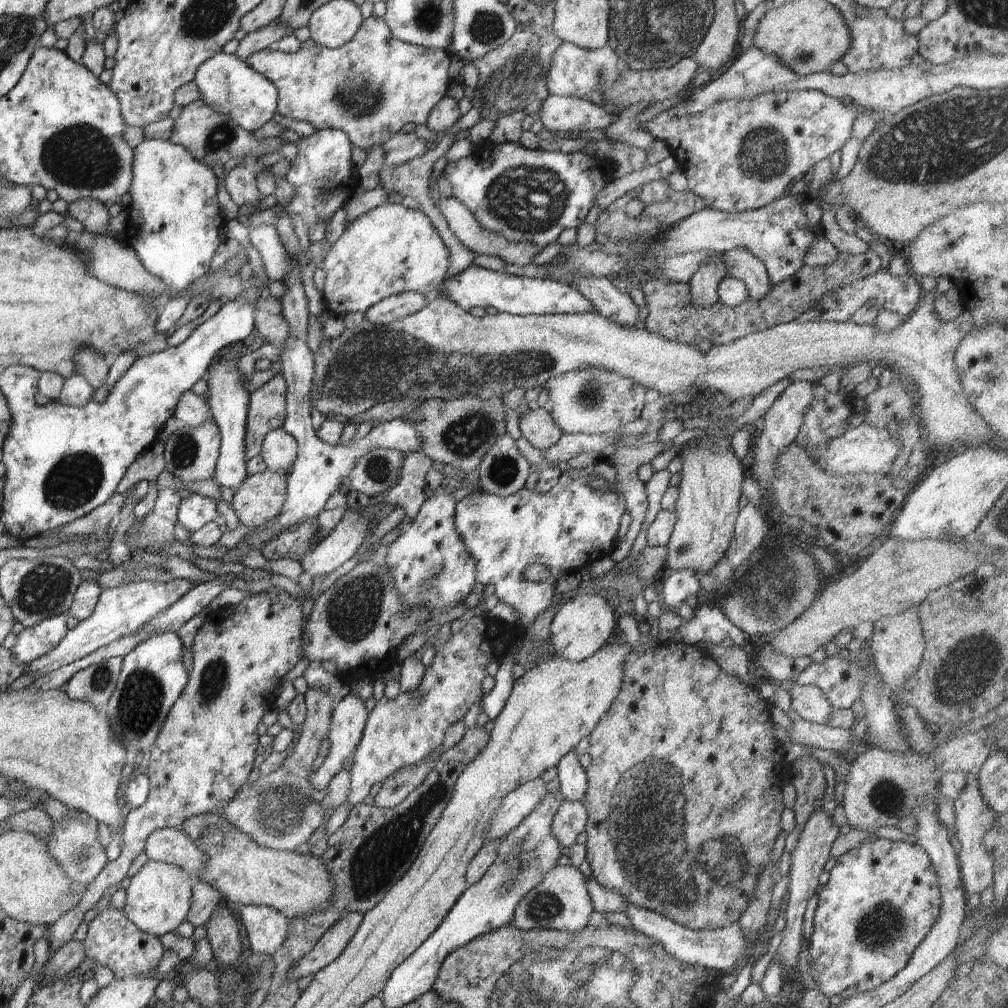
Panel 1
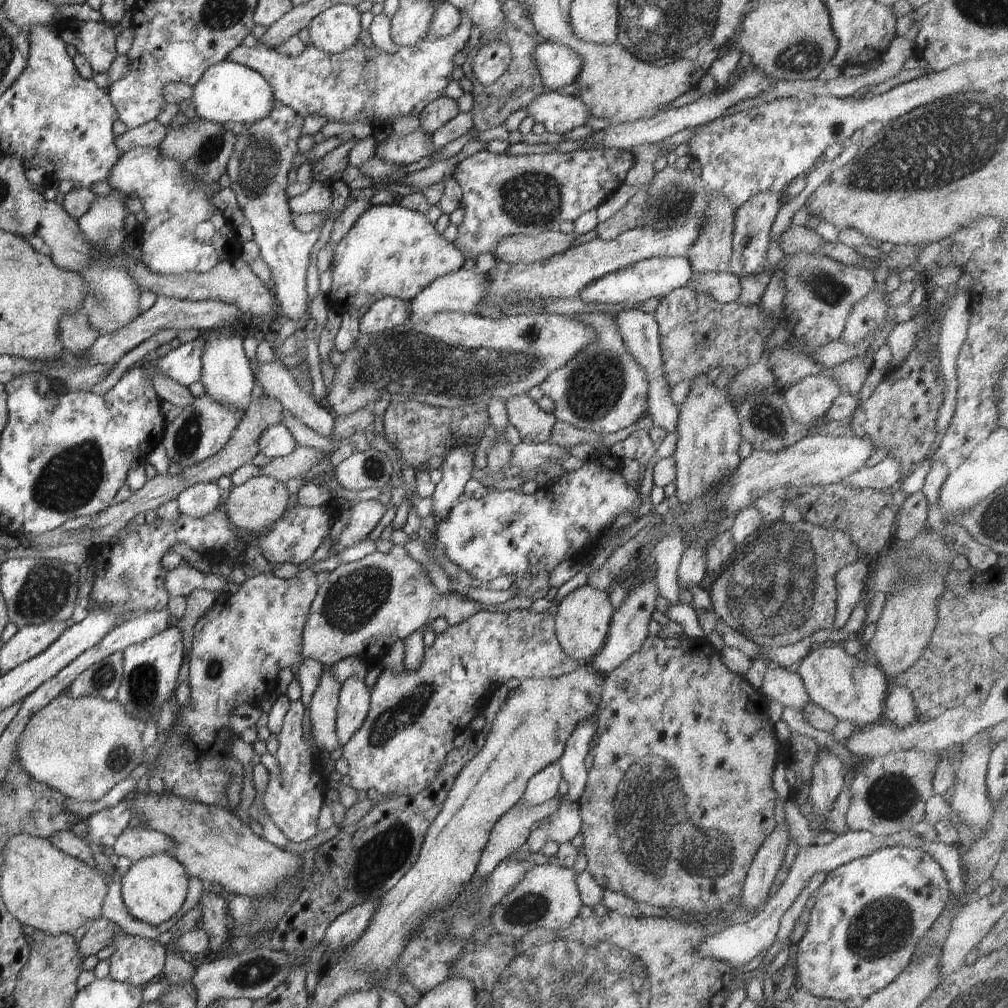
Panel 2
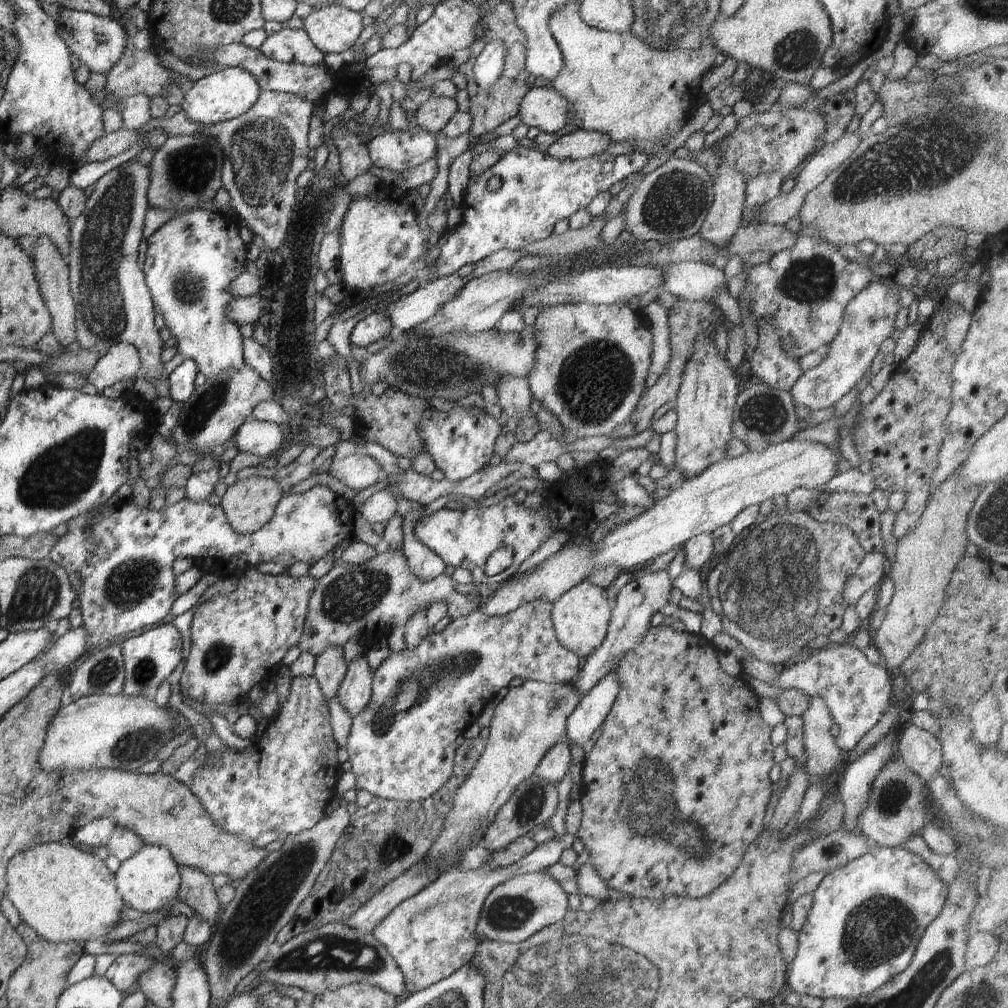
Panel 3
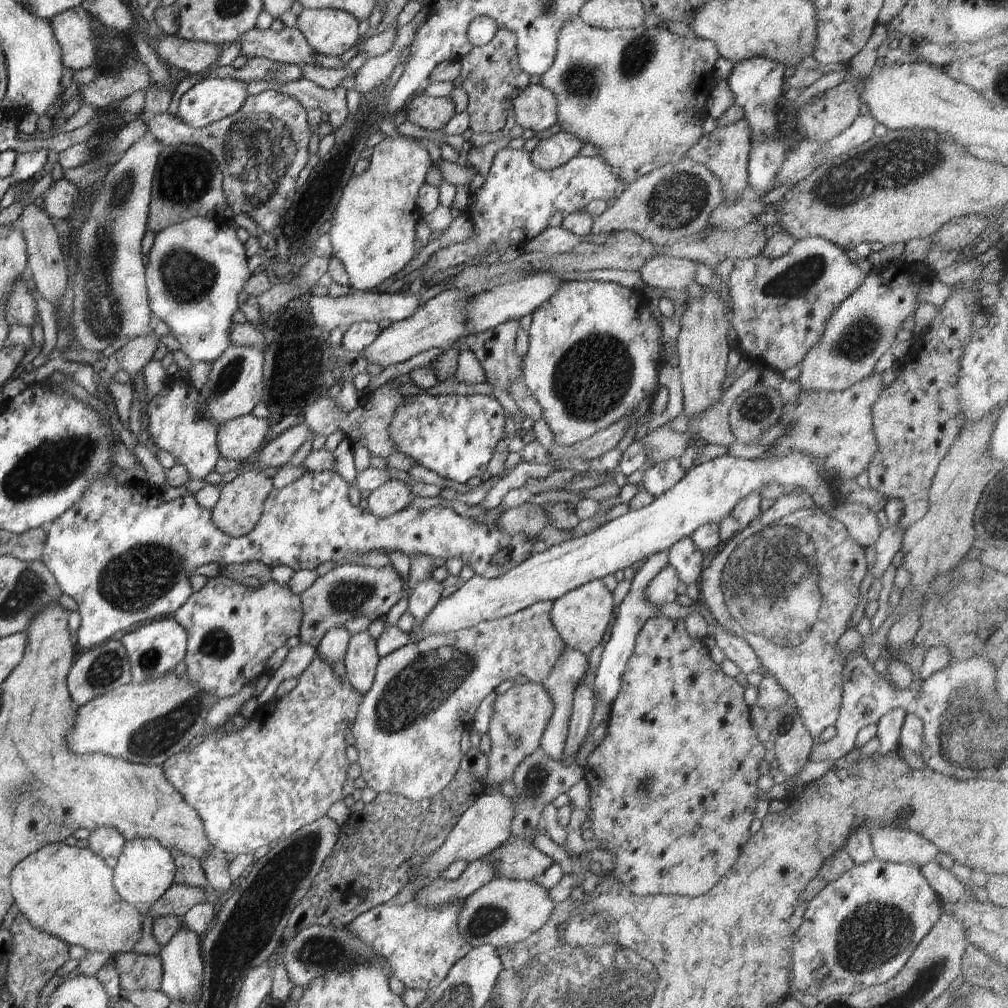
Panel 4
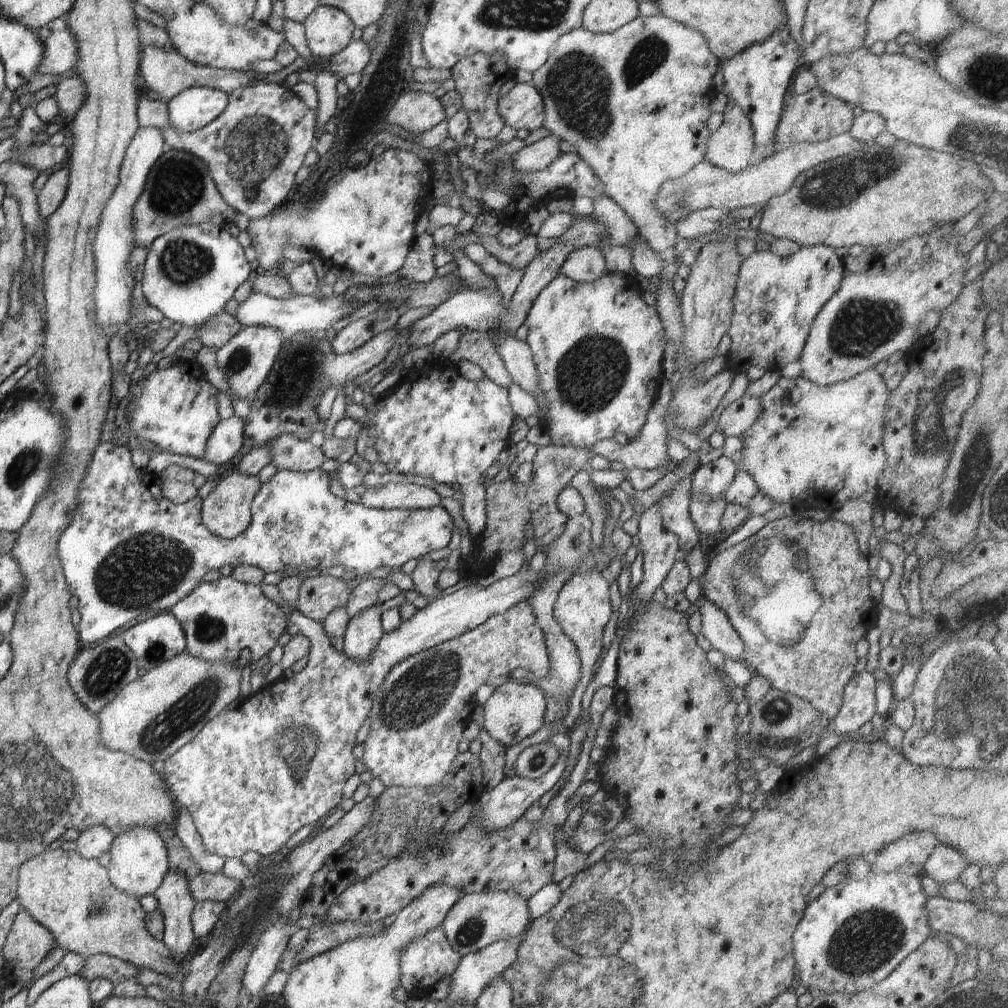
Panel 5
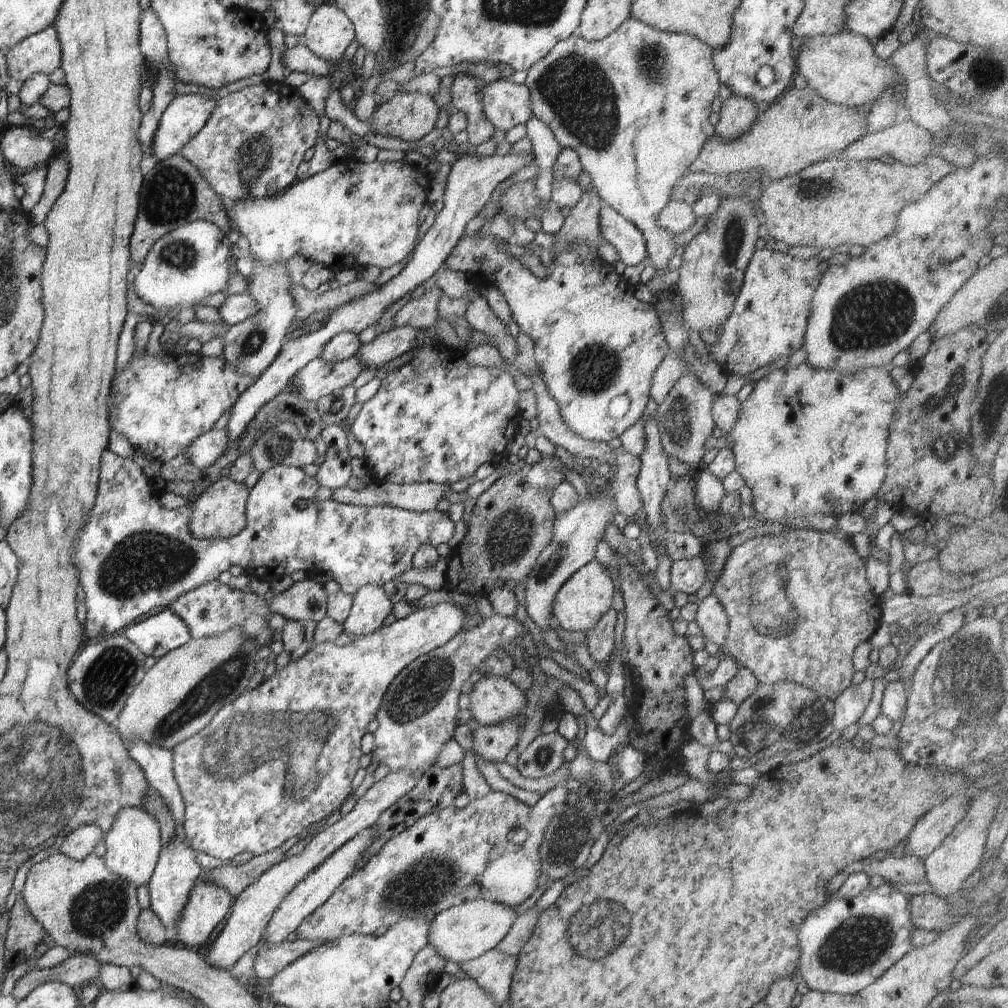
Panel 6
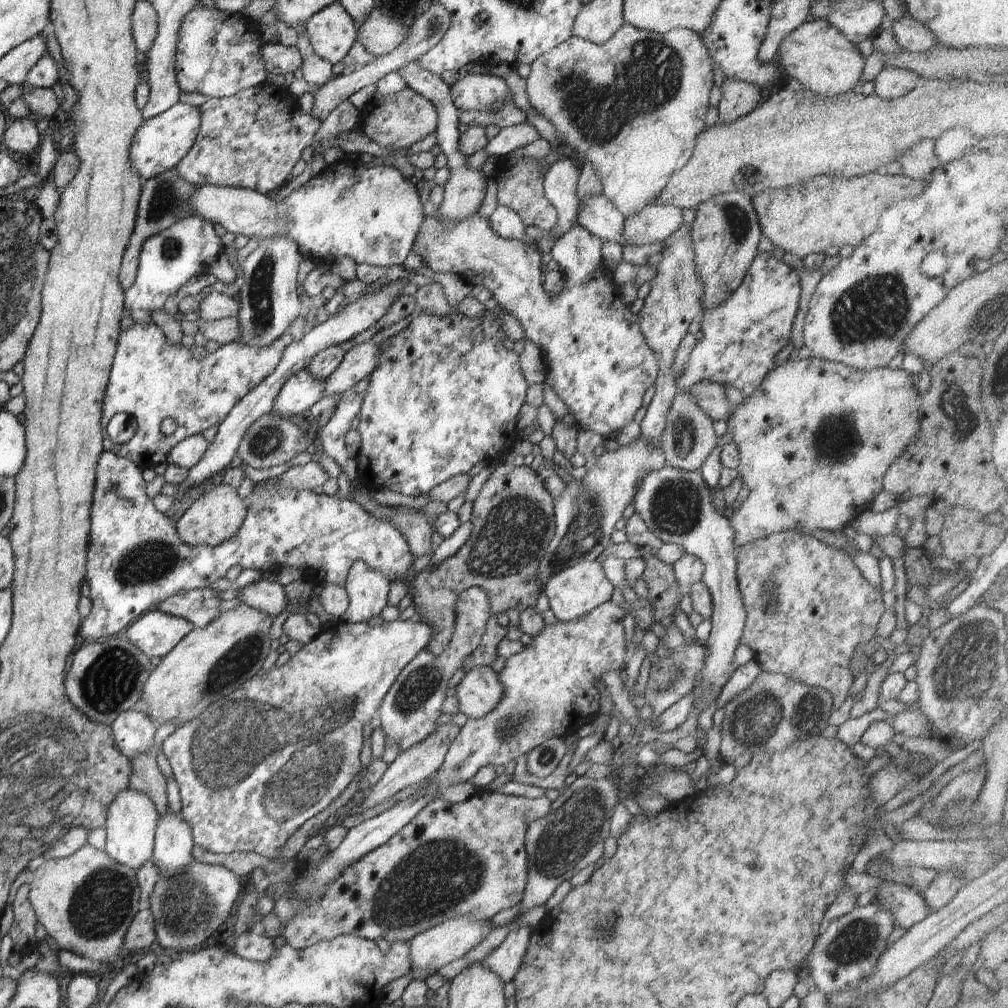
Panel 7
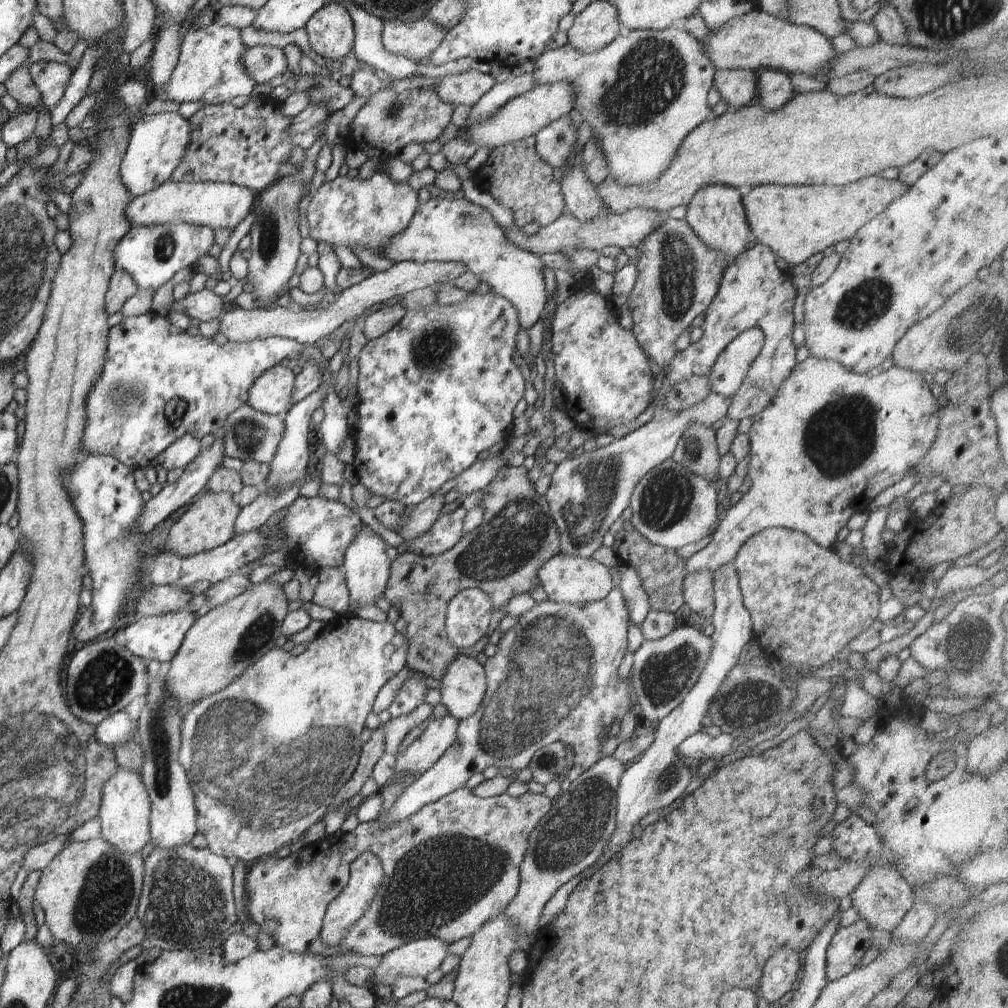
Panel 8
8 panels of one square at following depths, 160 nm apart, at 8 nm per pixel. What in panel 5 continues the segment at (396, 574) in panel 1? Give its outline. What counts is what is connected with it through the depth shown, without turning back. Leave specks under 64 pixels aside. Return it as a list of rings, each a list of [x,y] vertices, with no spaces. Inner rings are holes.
[[[434,358],[430,362],[411,368],[409,376],[381,398],[373,400],[372,410],[368,410],[366,432],[374,434],[373,450],[378,452],[378,461],[388,467],[388,471],[406,476],[432,478],[437,483],[460,484],[464,520],[475,530],[486,525],[486,490],[482,474],[499,459],[502,450],[509,448],[510,429],[515,414],[508,400],[509,388],[502,388],[490,378],[466,380],[451,362]]]

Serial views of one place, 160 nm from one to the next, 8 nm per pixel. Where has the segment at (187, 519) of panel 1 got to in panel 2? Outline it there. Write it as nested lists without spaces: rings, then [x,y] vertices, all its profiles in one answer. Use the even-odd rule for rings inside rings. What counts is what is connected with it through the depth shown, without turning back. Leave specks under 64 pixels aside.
[[[216,482],[193,484],[177,496],[179,512],[189,517],[206,516],[219,507],[220,498],[220,487]]]

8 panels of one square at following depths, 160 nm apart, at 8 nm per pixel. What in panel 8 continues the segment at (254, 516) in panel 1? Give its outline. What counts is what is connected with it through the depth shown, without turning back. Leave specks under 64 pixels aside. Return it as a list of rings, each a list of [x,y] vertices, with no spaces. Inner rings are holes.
[[[205,491],[189,505],[187,512],[173,524],[166,542],[166,550],[176,556],[194,556],[223,546],[234,537],[234,526],[240,514],[237,496],[228,492]]]

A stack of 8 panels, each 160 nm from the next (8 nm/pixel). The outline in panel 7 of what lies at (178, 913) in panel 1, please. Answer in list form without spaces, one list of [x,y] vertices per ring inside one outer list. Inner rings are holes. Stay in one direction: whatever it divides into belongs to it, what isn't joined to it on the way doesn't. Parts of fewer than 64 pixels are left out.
[[[131,788],[118,792],[118,796],[114,798],[107,810],[106,826],[104,826],[107,834],[104,849],[106,854],[114,862],[137,872],[149,860],[153,860],[158,815],[154,803],[146,794]]]

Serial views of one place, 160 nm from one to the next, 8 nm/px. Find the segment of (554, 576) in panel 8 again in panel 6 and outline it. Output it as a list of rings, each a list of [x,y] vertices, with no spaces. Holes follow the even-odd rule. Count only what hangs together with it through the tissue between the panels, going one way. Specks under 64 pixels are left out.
[[[591,561],[577,572],[558,590],[552,613],[558,619],[564,630],[574,632],[590,632],[598,620],[612,608],[614,583],[610,579],[609,570],[603,568],[597,561]]]

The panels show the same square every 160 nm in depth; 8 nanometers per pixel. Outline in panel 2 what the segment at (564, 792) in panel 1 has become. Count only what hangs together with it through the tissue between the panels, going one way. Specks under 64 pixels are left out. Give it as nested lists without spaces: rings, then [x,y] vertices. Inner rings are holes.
[[[597,716],[579,722],[566,741],[564,752],[559,758],[561,773],[569,784],[567,800],[578,803],[587,783],[586,756],[592,750],[590,741],[597,727]]]

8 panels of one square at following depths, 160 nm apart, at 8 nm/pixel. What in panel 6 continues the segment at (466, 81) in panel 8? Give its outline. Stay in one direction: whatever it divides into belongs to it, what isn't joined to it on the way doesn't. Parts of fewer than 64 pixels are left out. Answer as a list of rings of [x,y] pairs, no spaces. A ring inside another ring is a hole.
[[[506,79],[484,84],[478,92],[482,100],[484,116],[495,128],[508,132],[516,126],[526,126],[532,117],[530,90],[525,85],[516,85]]]

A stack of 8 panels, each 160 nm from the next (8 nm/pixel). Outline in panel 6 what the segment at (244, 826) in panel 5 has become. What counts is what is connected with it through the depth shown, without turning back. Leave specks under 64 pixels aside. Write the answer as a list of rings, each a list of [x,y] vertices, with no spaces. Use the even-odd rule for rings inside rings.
[[[445,602],[430,608],[416,608],[409,616],[398,619],[389,626],[382,626],[380,630],[376,630],[376,632],[372,632],[368,636],[352,638],[352,636],[343,633],[337,640],[322,642],[313,646],[302,658],[296,660],[296,662],[290,661],[287,666],[277,670],[271,678],[263,681],[257,688],[248,690],[248,692],[245,691],[232,704],[220,708],[218,714],[212,718],[210,724],[202,732],[198,732],[196,736],[192,736],[192,738],[184,740],[178,746],[174,746],[174,750],[170,752],[173,757],[174,779],[177,780],[182,799],[185,803],[185,816],[182,828],[184,828],[186,833],[185,839],[188,841],[189,848],[192,851],[203,852],[218,858],[218,860],[230,861],[236,855],[247,851],[255,856],[259,856],[276,850],[278,846],[282,846],[290,838],[304,835],[310,824],[319,822],[323,818],[332,815],[332,812],[339,809],[342,802],[352,795],[350,784],[355,774],[361,768],[359,765],[360,758],[363,755],[361,752],[361,740],[367,734],[367,727],[370,722],[375,720],[376,714],[380,709],[380,704],[382,704],[382,698],[384,698],[384,694],[386,694],[386,690],[388,690],[392,680],[416,658],[442,647],[452,640],[454,636],[457,636],[462,631],[462,628],[464,628],[466,615],[465,607],[453,602]]]

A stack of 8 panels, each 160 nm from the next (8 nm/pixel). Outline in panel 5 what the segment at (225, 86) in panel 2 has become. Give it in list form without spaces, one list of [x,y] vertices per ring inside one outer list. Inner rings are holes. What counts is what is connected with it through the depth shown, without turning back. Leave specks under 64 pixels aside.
[[[188,88],[167,102],[170,124],[178,132],[193,132],[216,120],[228,106],[230,96],[222,90]]]

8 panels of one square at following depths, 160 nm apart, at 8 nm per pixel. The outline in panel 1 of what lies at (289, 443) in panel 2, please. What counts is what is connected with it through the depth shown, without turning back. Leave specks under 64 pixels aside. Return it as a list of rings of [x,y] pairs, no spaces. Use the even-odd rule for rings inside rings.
[[[283,428],[271,430],[261,444],[261,455],[272,472],[288,471],[297,457],[296,439]]]

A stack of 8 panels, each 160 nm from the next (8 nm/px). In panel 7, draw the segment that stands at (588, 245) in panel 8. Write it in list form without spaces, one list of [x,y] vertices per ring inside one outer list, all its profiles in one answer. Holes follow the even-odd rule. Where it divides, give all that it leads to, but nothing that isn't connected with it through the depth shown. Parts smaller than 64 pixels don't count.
[[[671,205],[644,206],[638,214],[624,220],[624,242],[631,246],[647,246],[668,240],[682,224],[682,208]]]

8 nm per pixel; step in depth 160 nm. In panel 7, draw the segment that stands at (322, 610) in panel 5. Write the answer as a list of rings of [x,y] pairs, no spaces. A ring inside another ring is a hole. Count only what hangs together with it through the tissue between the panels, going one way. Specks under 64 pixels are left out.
[[[261,579],[244,588],[238,588],[236,598],[260,612],[269,614],[271,618],[276,618],[286,611],[290,611],[291,614],[302,614],[305,617],[309,614],[310,600],[305,595],[297,600],[287,598],[283,586],[278,581]]]

